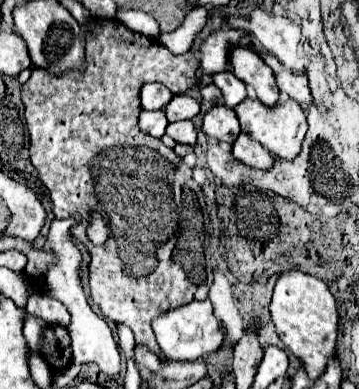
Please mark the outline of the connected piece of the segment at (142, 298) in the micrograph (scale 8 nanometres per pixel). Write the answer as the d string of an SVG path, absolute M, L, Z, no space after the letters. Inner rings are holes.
M89 19L85 25L85 37L87 37L87 69L83 73L71 73L71 75L65 75L65 77L51 77L47 71L43 69L37 69L33 67L31 69L31 77L29 81L23 85L21 89L21 99L23 99L23 105L25 105L25 119L27 119L27 127L29 127L29 135L31 135L31 145L29 145L29 151L31 151L31 163L33 167L39 171L39 179L43 181L43 185L49 189L51 193L51 199L53 199L53 213L55 217L71 217L73 213L81 213L83 217L89 219L89 213L91 211L99 211L99 215L103 215L107 219L107 227L109 227L109 239L105 245L93 245L89 239L87 239L87 221L81 221L75 229L73 229L73 237L81 243L87 245L89 253L91 253L91 265L89 265L89 287L91 287L91 299L93 303L99 307L101 315L107 319L107 321L113 321L113 323L121 323L125 327L129 327L133 331L133 335L137 333L135 337L135 343L137 345L143 345L147 347L149 351L153 351L155 355L161 355L159 351L159 345L155 341L155 333L151 329L151 321L155 319L155 315L163 313L163 311L169 311L169 309L175 309L175 307L181 307L181 305L187 305L191 301L205 301L207 299L207 293L209 293L209 287L213 283L213 267L211 263L207 261L207 247L209 247L209 241L207 241L207 225L209 225L209 213L207 209L203 207L201 203L201 193L199 193L199 185L193 183L193 177L191 177L191 167L187 167L183 163L181 157L175 155L173 149L165 147L161 139L155 139L151 135L147 135L145 131L139 129L139 111L141 111L141 103L139 103L139 91L145 83L149 81L159 81L163 83L169 91L173 91L173 95L181 95L185 91L189 91L191 87L199 85L199 77L197 77L197 69L199 69L199 59L189 51L189 53L183 53L183 55L173 55L167 47L163 47L157 39L149 39L141 33L133 33L131 29L127 29L121 21L117 19ZM179 237L187 237L187 245L177 245Z

